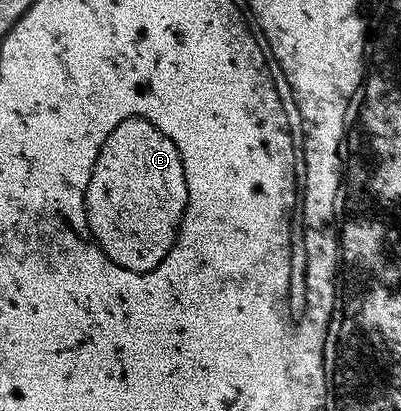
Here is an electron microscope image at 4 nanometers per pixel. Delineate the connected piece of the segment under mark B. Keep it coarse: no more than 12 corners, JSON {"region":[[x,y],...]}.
{"region":[[142,112],[98,144],[86,237],[154,276],[182,240],[190,176]]}

